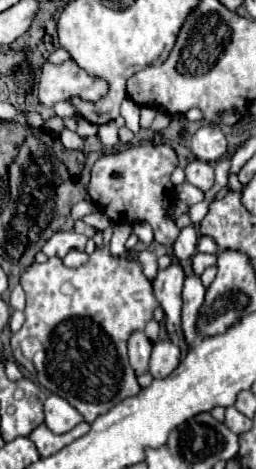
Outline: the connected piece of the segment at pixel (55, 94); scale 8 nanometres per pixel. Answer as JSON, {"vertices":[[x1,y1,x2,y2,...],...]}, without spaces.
{"vertices":[[67,60,61,66,47,62,39,74,39,100,45,106,53,106,55,102,71,96,96,102,107,92,108,86,104,80,91,77,73,60]]}

